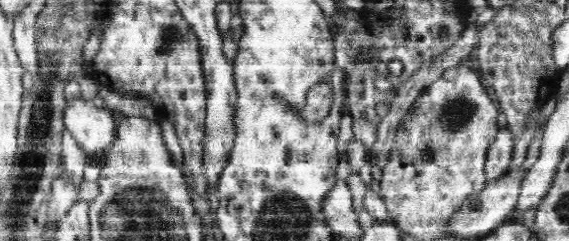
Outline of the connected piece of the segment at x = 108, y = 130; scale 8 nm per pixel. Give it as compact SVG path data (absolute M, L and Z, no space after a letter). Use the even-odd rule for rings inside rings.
M75 99L68 103L64 110L63 123L76 143L85 152L88 161L94 162L94 152L104 152L107 156L108 152L116 146L118 142L118 131L116 129L116 118L108 112L106 107L96 107L92 101L83 99Z

